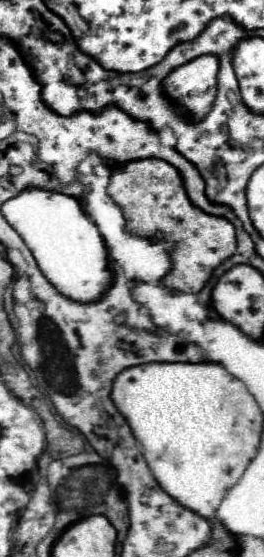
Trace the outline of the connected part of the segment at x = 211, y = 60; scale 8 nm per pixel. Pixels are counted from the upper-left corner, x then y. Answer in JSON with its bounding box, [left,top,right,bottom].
[164,55,220,120]

